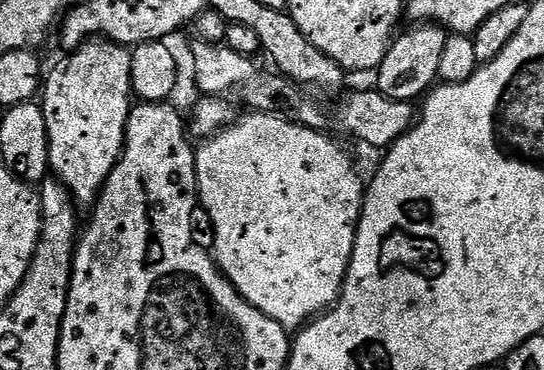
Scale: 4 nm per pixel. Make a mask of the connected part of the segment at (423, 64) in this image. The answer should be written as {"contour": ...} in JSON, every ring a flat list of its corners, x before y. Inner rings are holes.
{"contour":[[421,22,409,27,413,28,407,29,405,33,402,31,394,39,383,62,375,70,375,77,377,76,375,88,387,98,413,102,416,101,416,96,424,97,438,83,439,62,450,33,440,24,432,22]]}

